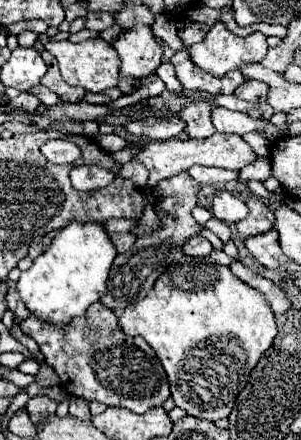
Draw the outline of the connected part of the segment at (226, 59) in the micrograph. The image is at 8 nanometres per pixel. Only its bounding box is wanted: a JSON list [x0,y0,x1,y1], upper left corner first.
[189,21,269,77]

